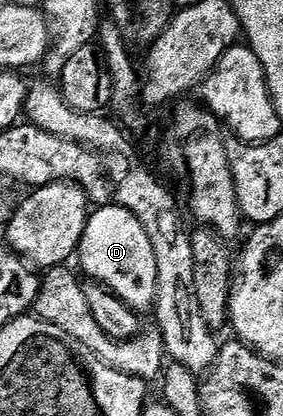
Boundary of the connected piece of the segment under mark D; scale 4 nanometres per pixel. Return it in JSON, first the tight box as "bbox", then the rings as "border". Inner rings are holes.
{"bbox":[76,205,157,313],"border":[[[102,205],[95,211],[87,218],[78,241],[76,259],[82,262],[81,274],[86,274],[87,280],[110,288],[113,295],[139,313],[145,312],[145,307],[153,308],[157,297],[156,258],[140,221],[128,213],[128,209],[117,205]]]}

